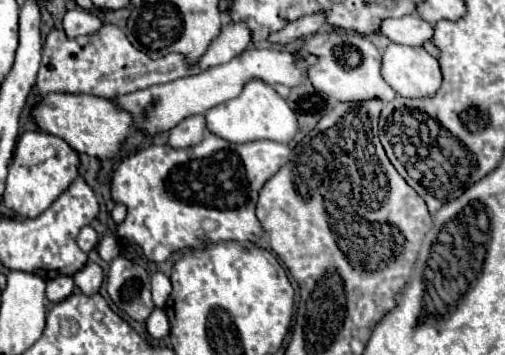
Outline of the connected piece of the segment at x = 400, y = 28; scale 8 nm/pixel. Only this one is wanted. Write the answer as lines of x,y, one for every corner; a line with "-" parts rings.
401,16
401,18
385,18
379,26
381,34
387,36
391,42
407,44
407,46
421,46
425,40
433,38
433,28
429,22
421,20
419,16

